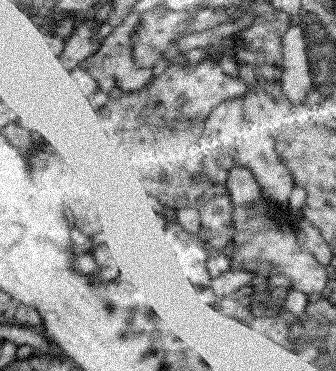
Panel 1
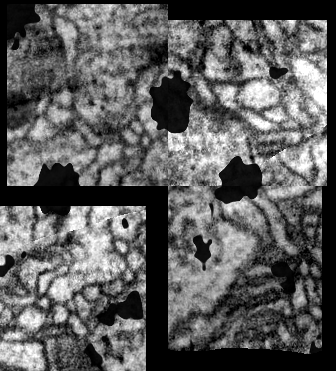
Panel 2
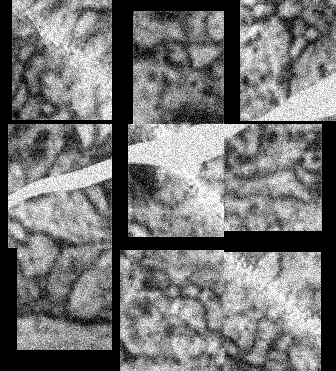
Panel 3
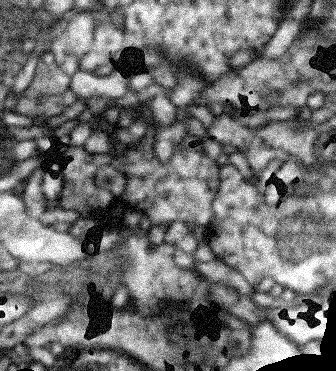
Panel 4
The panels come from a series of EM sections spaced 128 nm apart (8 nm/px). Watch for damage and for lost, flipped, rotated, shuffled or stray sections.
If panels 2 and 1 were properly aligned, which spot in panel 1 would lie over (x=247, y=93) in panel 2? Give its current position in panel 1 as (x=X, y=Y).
(x=106, y=91)

